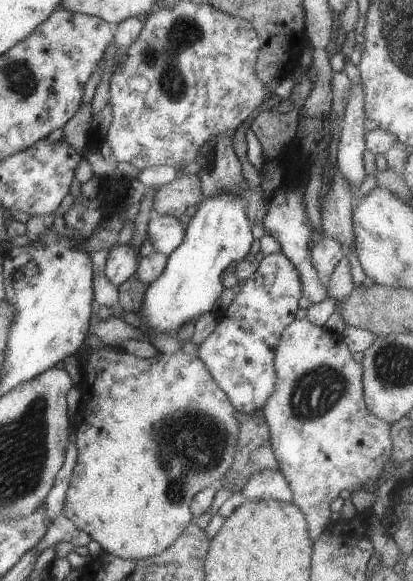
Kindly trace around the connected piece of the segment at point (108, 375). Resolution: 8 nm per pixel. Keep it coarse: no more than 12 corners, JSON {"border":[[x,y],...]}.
{"border":[[88,334],[62,513],[123,559],[192,523],[238,411]]}

